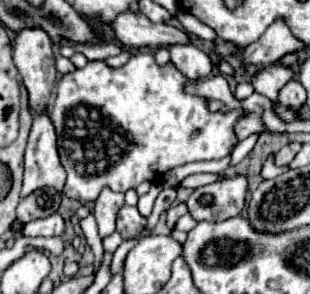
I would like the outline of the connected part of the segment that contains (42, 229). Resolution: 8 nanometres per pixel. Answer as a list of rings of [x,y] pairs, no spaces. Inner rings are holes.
[[[53,213],[49,217],[25,223],[21,227],[21,233],[23,237],[55,237],[55,235],[61,235],[63,229],[65,229],[63,217],[59,213]]]

